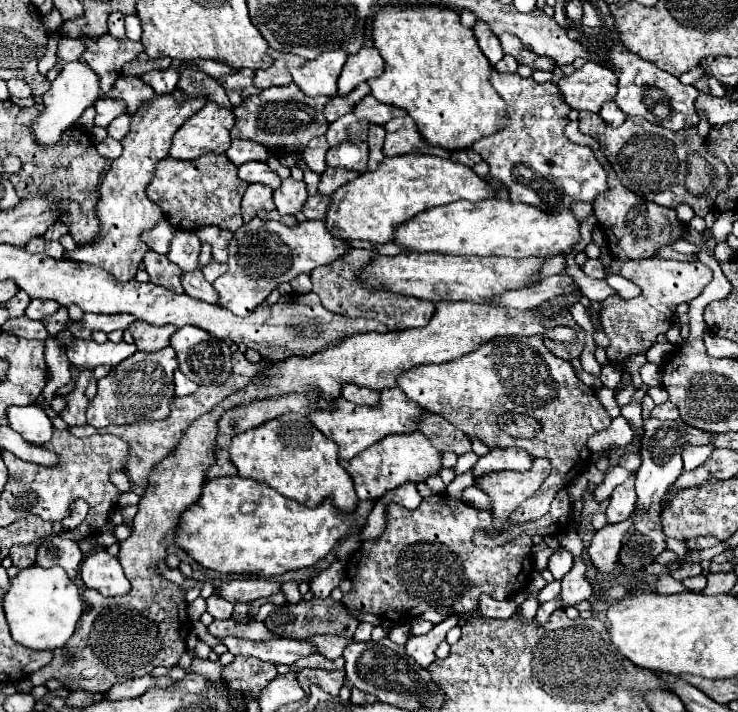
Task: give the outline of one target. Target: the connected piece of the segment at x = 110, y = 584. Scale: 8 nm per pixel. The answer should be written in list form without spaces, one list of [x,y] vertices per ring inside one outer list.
[[[96,551],[86,557],[80,569],[86,587],[100,591],[102,595],[124,595],[130,591],[130,581],[126,579],[118,557],[108,551]]]

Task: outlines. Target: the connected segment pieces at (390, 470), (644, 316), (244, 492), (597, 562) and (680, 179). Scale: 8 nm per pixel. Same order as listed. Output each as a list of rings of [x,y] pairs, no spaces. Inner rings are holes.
[[[416,431],[410,435],[388,435],[380,443],[374,443],[350,461],[340,461],[340,465],[350,473],[354,481],[354,491],[360,501],[380,499],[388,491],[400,487],[402,483],[420,483],[442,469],[442,453],[430,443],[430,439]]]
[[[660,257],[638,259],[638,261],[614,259],[608,273],[622,275],[642,289],[642,293],[630,301],[624,301],[620,297],[604,299],[600,321],[602,321],[602,331],[610,339],[610,345],[606,349],[610,363],[620,363],[624,357],[632,353],[650,349],[656,343],[656,337],[660,333],[666,333],[666,329],[670,329],[676,315],[676,305],[688,303],[694,297],[698,297],[702,289],[714,279],[712,269],[700,263],[698,259],[696,261],[668,261]]]
[[[234,475],[218,477],[204,483],[200,501],[182,515],[182,521],[176,529],[176,545],[182,547],[200,565],[218,573],[256,573],[264,577],[274,577],[292,569],[312,567],[318,559],[324,559],[354,525],[356,513],[344,513],[336,509],[332,505],[332,499],[324,499],[318,507],[308,507],[294,499],[286,499],[272,487],[266,487],[266,483]]]
[[[628,517],[626,521],[620,523],[610,523],[604,529],[596,531],[590,547],[588,547],[588,555],[592,565],[598,569],[598,573],[608,575],[616,569],[618,565],[618,555],[622,549],[622,537],[626,535],[626,531],[634,527],[634,519]]]
[[[580,113],[580,131],[598,139],[606,159],[610,161],[612,169],[616,171],[618,179],[636,195],[662,205],[662,207],[678,207],[680,203],[688,203],[698,217],[706,217],[708,211],[714,207],[714,199],[718,189],[712,189],[708,195],[694,197],[684,189],[684,175],[686,175],[686,155],[690,151],[708,153],[704,139],[698,135],[696,127],[686,127],[682,131],[666,131],[662,125],[648,123],[646,119],[626,119],[620,127],[610,127],[602,117],[596,113]]]

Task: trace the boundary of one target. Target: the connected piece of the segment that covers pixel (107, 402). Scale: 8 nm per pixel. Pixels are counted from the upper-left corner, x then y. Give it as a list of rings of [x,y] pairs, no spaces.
[[[164,347],[154,353],[136,351],[132,357],[122,361],[110,373],[98,379],[98,393],[88,405],[88,425],[124,425],[140,419],[164,419],[170,413],[170,399],[174,397],[172,375],[178,367],[172,347]]]

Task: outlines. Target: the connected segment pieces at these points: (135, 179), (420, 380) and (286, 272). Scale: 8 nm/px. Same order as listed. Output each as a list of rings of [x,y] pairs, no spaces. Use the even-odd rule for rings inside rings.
[[[174,95],[152,97],[132,115],[130,133],[122,139],[122,155],[112,161],[104,181],[100,183],[100,201],[98,201],[98,219],[102,223],[102,239],[90,245],[80,245],[76,251],[66,253],[66,259],[84,261],[96,267],[110,271],[118,281],[130,281],[138,273],[138,265],[148,251],[146,243],[140,241],[140,233],[154,227],[162,219],[160,207],[146,195],[146,187],[154,175],[154,167],[158,161],[168,157],[172,137],[180,129],[180,125],[192,117],[202,105],[206,105],[206,97],[190,99],[184,95],[184,101],[178,103]]]
[[[542,335],[534,337],[496,337],[484,343],[474,353],[456,361],[440,365],[418,365],[398,377],[398,387],[408,399],[420,403],[426,411],[442,415],[466,437],[480,439],[490,449],[494,447],[520,447],[528,455],[546,457],[552,463],[552,471],[532,498],[524,501],[512,515],[512,523],[524,523],[540,519],[548,513],[554,495],[568,487],[590,465],[590,451],[586,439],[610,425],[610,415],[600,405],[596,391],[586,387],[574,373],[568,361],[554,357],[542,341]],[[516,411],[532,415],[542,421],[542,431],[534,439],[516,439],[502,433],[496,425],[498,415]]]
[[[254,217],[250,223],[244,223],[238,231],[234,231],[228,243],[228,271],[212,283],[220,295],[218,305],[230,309],[234,315],[246,317],[280,283],[292,281],[302,273],[310,275],[316,267],[332,263],[348,249],[346,241],[334,239],[326,231],[324,221],[304,221],[294,227],[286,227],[278,221],[262,221],[260,217]]]

